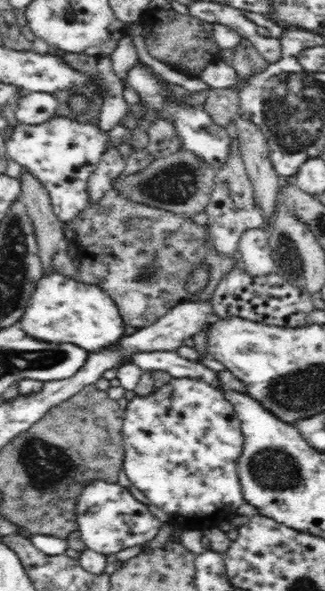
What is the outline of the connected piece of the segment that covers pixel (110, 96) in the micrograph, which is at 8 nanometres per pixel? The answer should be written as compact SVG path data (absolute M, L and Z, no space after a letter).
M110 56L98 57L97 69L100 79L104 81L104 102L98 116L98 127L109 132L121 124L130 107L123 97L123 85L113 70Z

